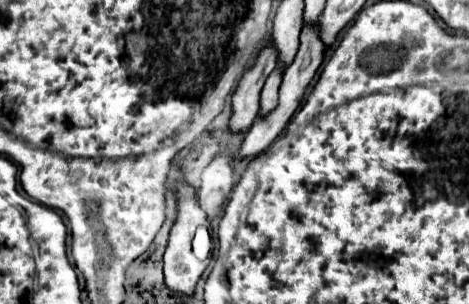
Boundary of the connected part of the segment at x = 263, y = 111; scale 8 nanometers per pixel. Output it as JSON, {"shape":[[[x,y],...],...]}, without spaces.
{"shape":[[[276,67],[270,73],[270,77],[266,79],[266,85],[262,89],[262,97],[260,97],[260,117],[266,117],[270,111],[276,109],[280,83],[282,83],[282,73],[278,73],[278,67]]]}

